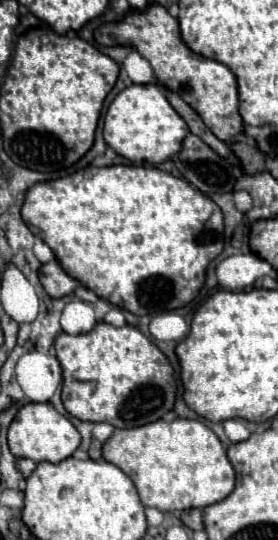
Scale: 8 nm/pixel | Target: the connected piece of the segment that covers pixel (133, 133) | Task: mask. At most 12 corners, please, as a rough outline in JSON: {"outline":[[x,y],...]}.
{"outline":[[131,85],[103,137],[133,163],[181,151],[187,123],[161,87]]}

